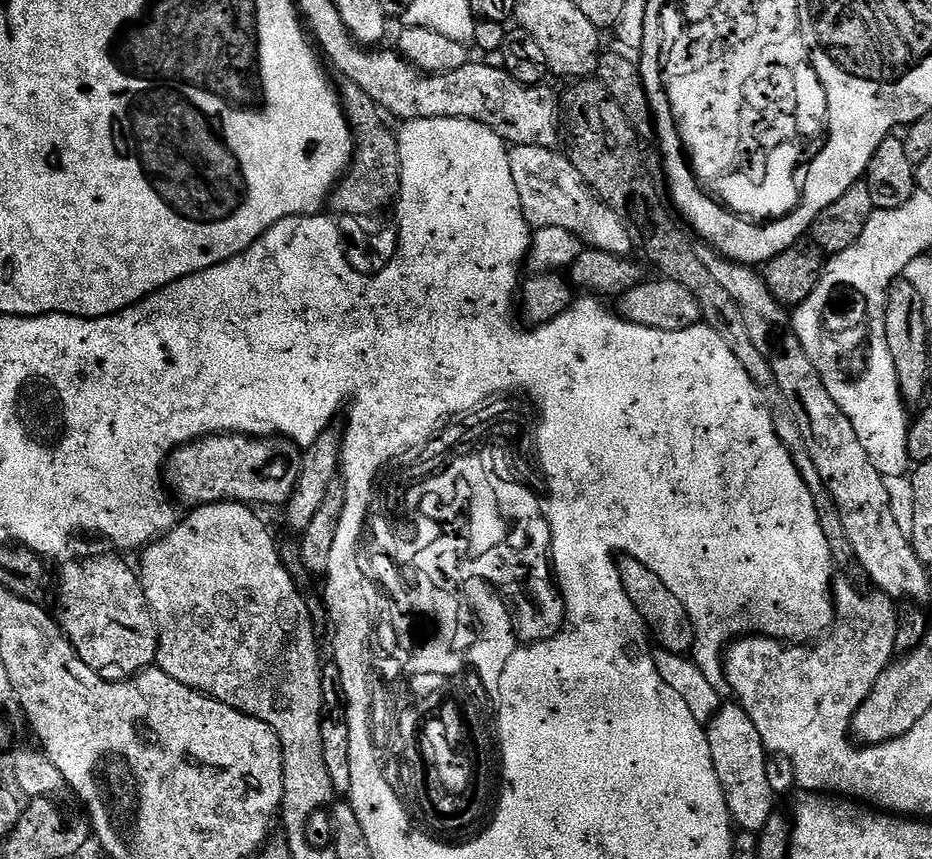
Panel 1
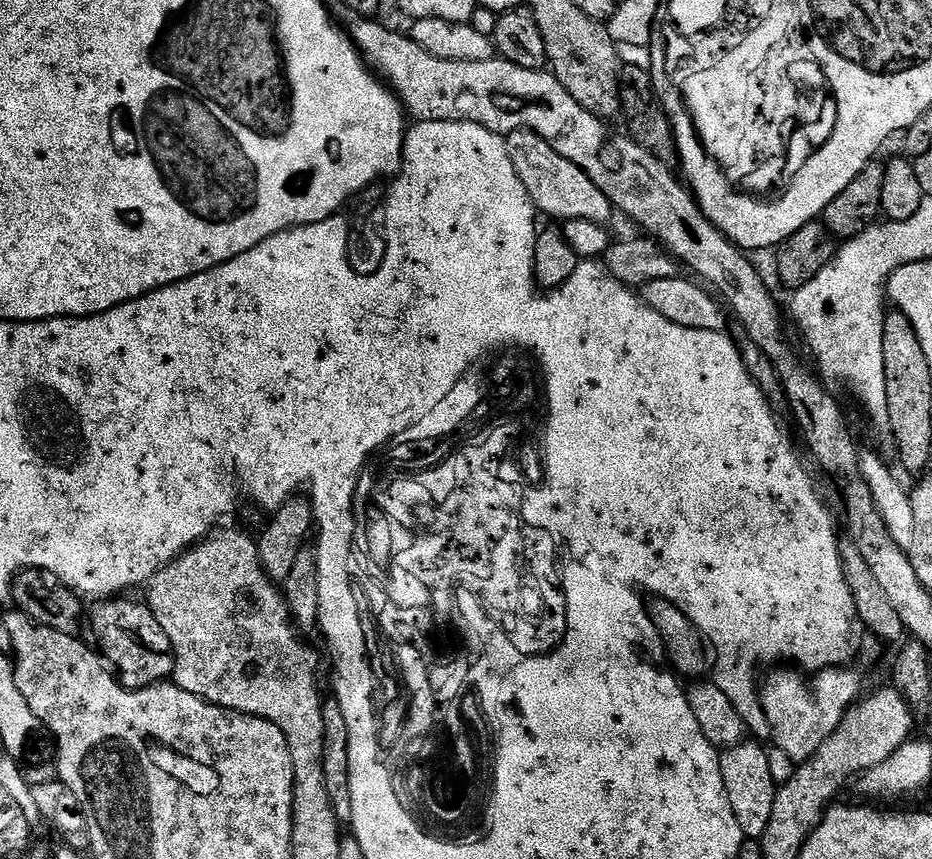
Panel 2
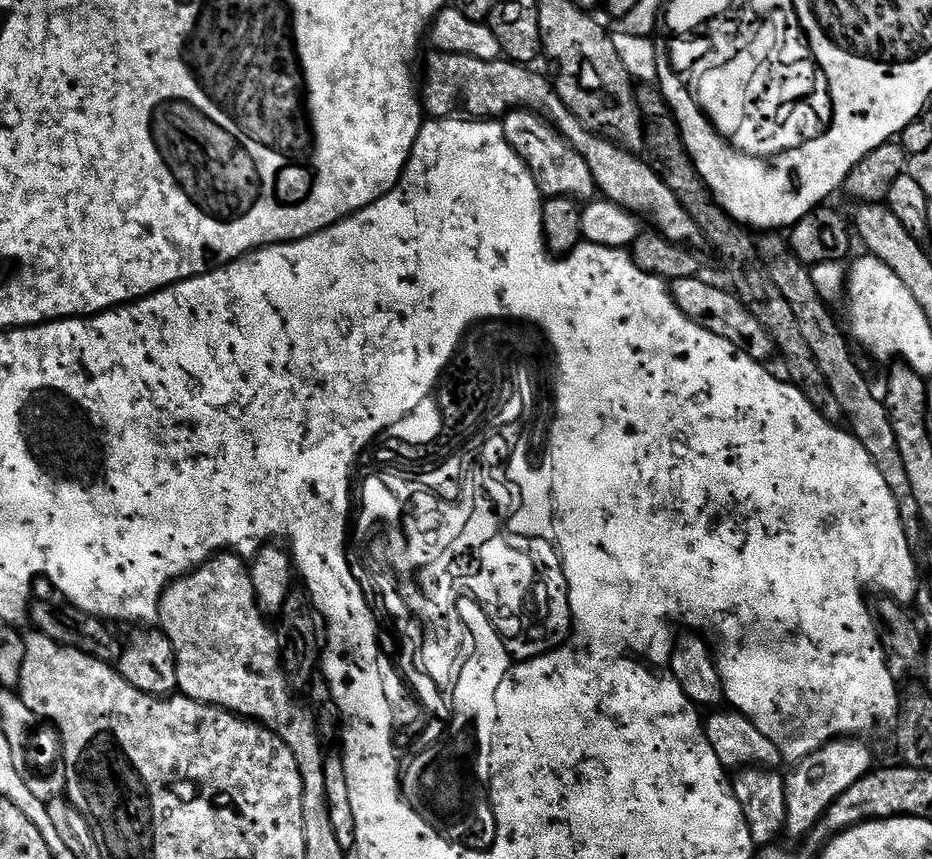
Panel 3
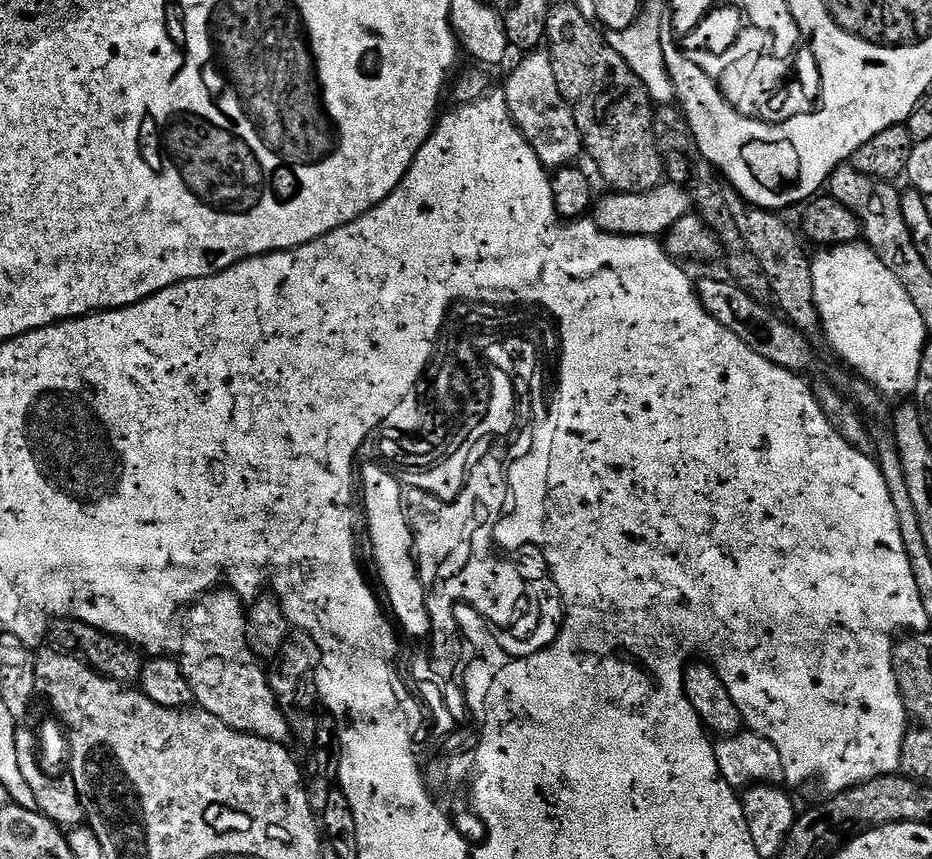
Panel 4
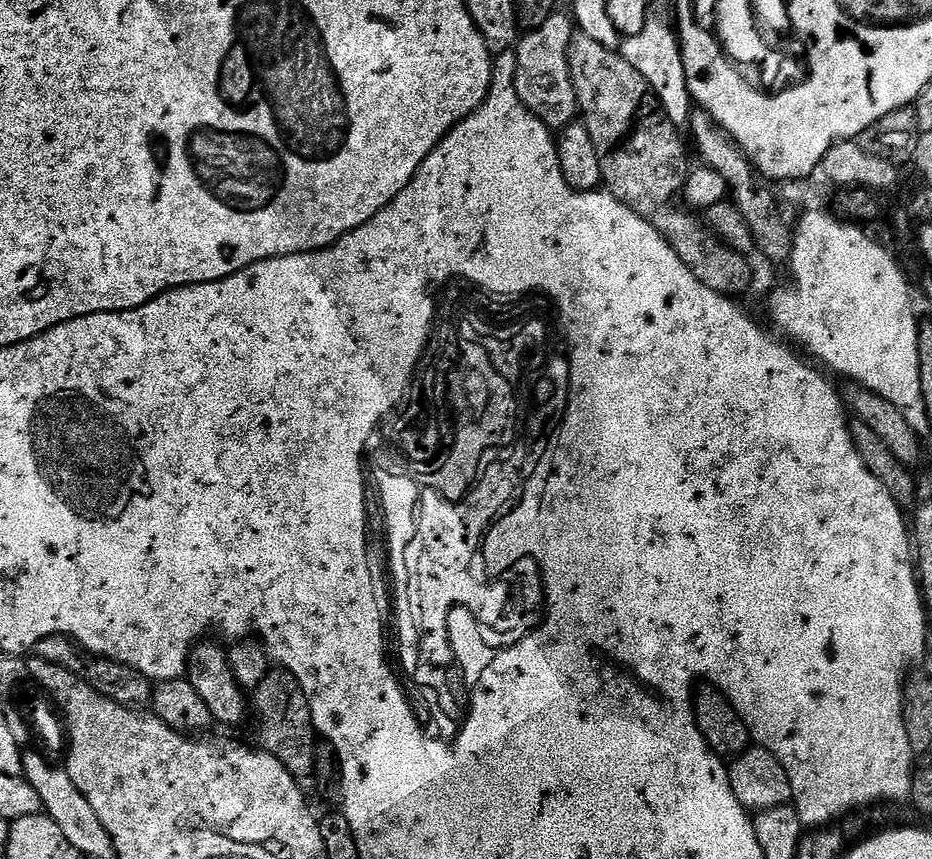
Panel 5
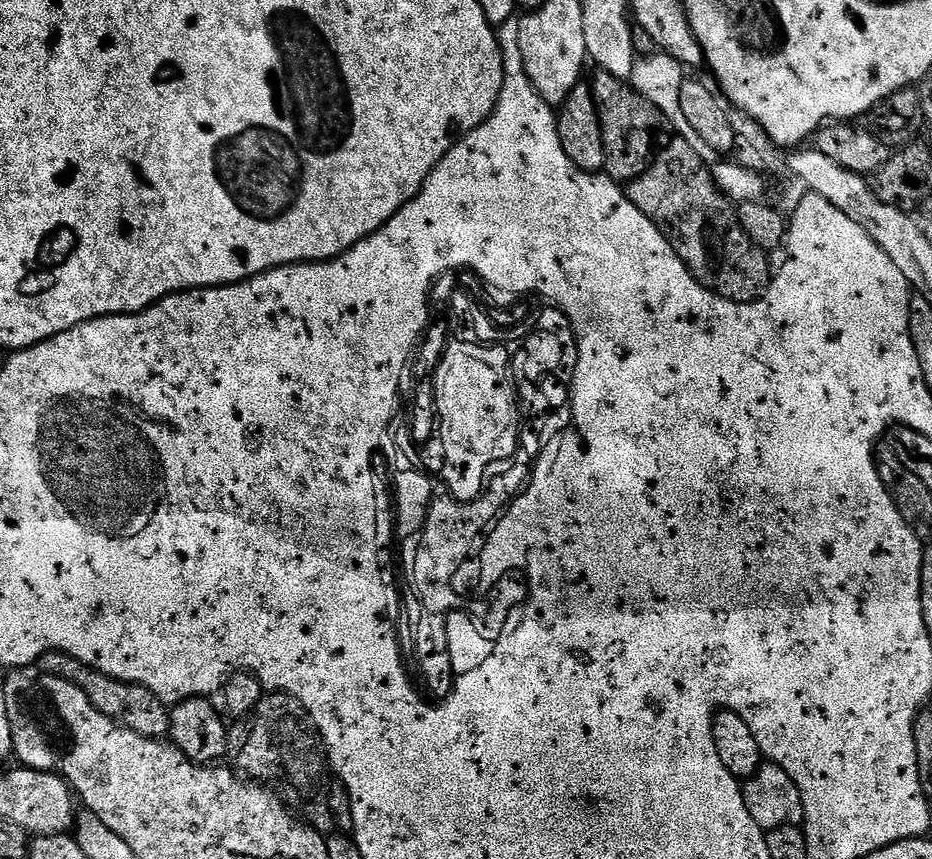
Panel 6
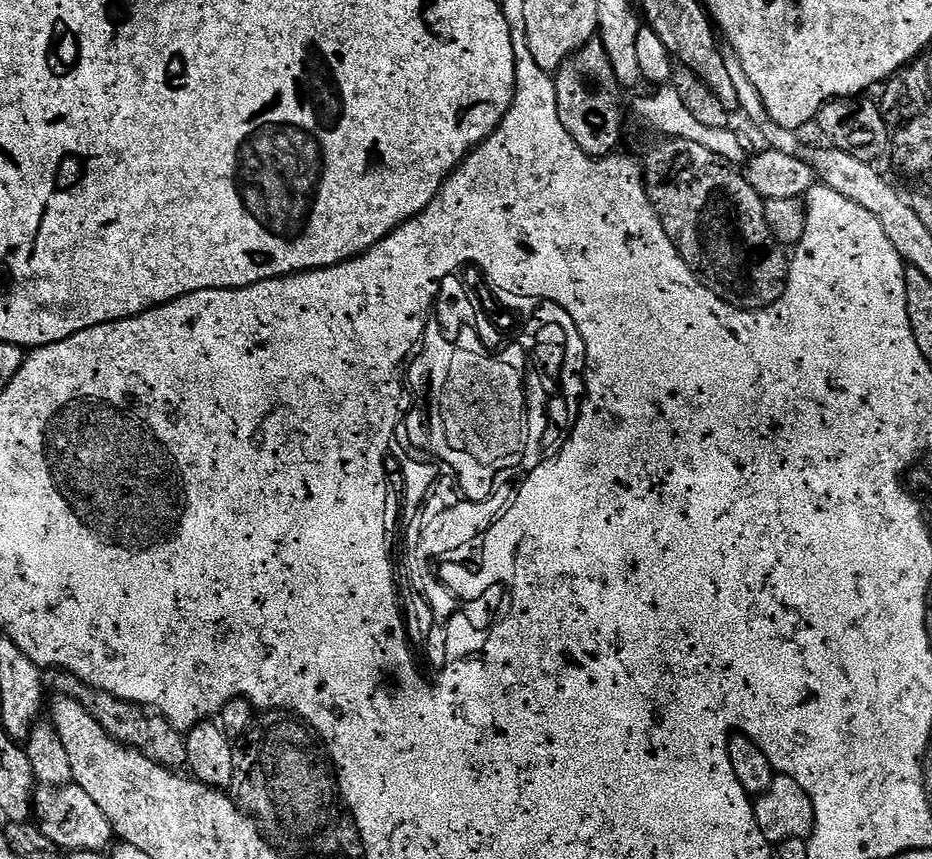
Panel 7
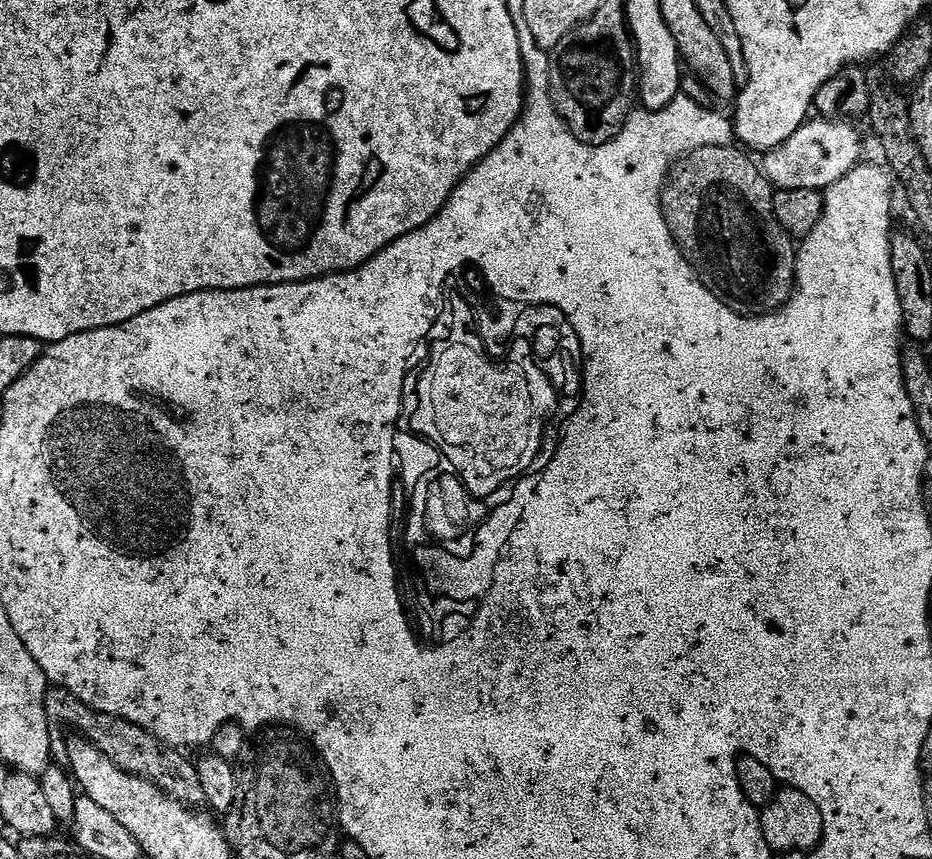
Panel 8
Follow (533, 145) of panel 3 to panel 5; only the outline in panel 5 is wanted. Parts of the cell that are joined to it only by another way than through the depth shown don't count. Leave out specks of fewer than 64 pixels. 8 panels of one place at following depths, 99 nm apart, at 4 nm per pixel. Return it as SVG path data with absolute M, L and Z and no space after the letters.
M557 10L540 28L533 28L528 36L515 45L516 89L522 102L547 128L563 130L578 116L576 90L570 66L568 48L574 39L574 20L567 11Z

